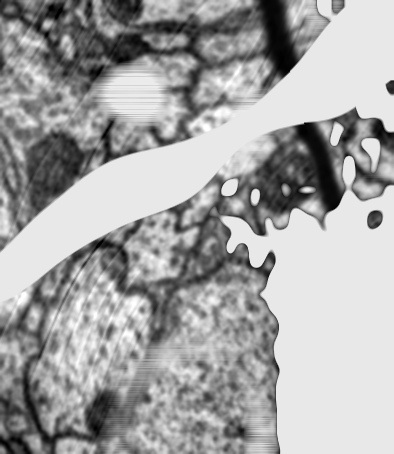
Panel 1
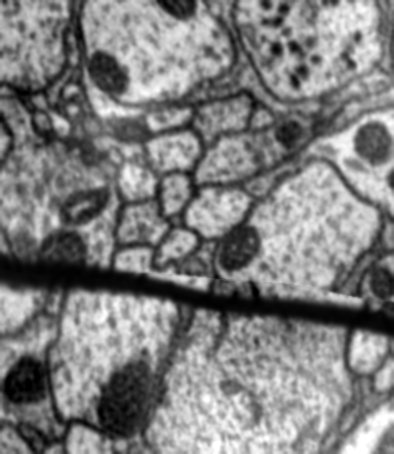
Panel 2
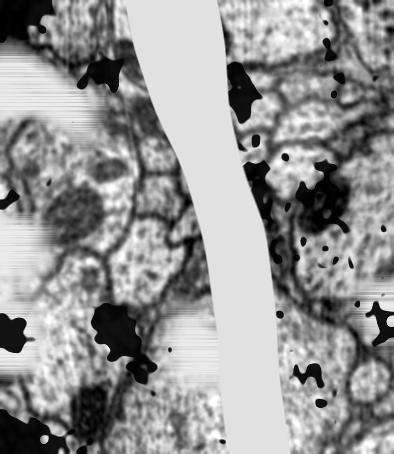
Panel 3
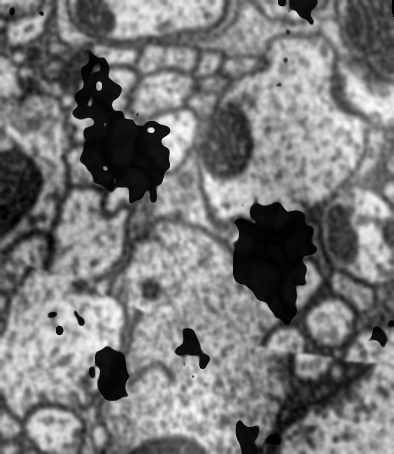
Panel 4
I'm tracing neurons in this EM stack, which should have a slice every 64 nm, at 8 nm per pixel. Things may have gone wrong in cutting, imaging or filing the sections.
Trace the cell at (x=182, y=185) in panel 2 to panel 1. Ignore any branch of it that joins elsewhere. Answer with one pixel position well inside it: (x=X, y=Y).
(x=170, y=107)

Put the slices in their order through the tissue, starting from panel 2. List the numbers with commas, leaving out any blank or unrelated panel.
2, 3, 1, 4

